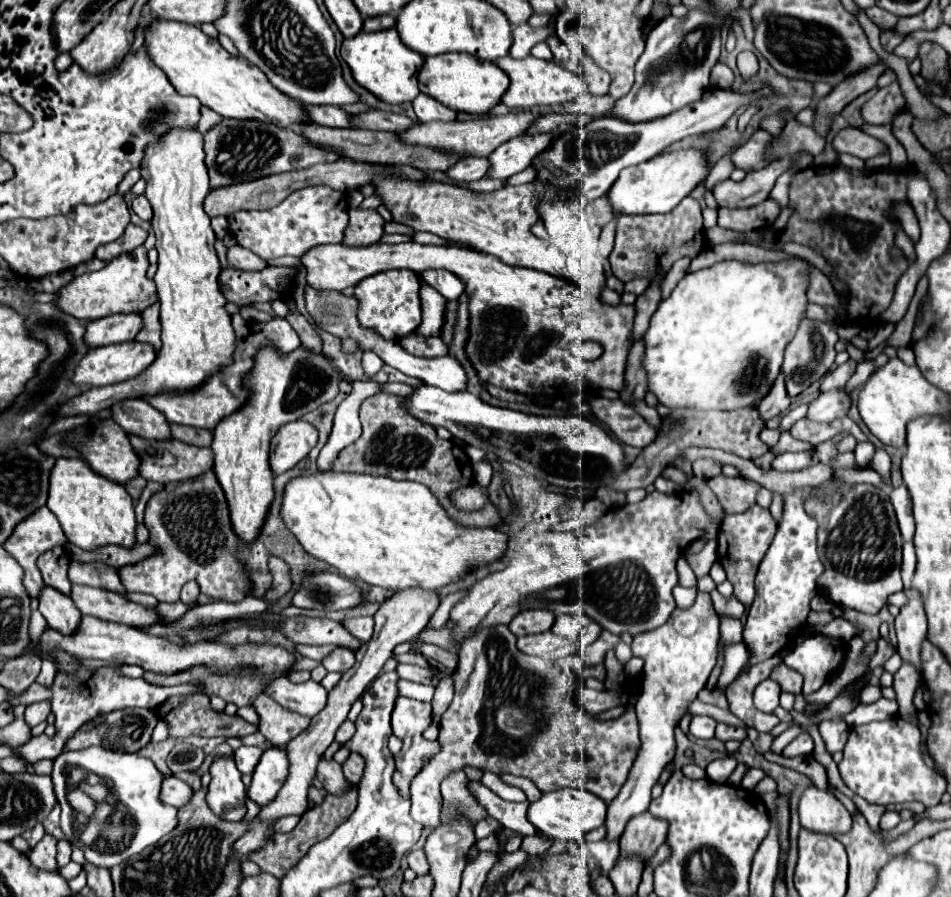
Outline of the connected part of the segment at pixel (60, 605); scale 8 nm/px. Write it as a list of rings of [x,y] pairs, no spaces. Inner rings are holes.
[[[44,587],[38,601],[40,601],[38,611],[44,615],[46,623],[54,631],[58,631],[62,635],[74,635],[76,633],[80,619],[82,619],[82,613],[76,609],[76,605],[70,597],[56,593],[56,589],[52,589],[52,587]]]

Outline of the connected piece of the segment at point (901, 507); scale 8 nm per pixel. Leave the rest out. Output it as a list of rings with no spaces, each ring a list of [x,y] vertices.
[[[906,485],[896,487],[896,489],[890,493],[890,499],[892,499],[892,505],[894,505],[894,509],[896,509],[896,517],[898,517],[898,525],[900,525],[900,531],[902,531],[904,541],[912,541],[912,537],[914,537],[912,499],[910,499],[910,493],[908,493]]]

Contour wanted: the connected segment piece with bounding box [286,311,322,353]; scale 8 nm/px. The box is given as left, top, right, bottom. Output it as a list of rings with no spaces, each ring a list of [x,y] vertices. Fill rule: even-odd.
[[[292,311],[292,313],[286,317],[286,321],[298,331],[298,335],[300,335],[300,339],[302,339],[302,347],[308,345],[310,351],[322,353],[322,339],[320,339],[320,335],[314,331],[314,327],[312,327],[298,311]]]

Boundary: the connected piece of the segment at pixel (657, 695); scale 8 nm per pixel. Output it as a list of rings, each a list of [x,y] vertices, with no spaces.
[[[698,593],[696,603],[690,609],[674,609],[672,617],[668,619],[666,625],[648,631],[648,633],[640,633],[634,637],[632,641],[632,655],[640,657],[644,661],[644,671],[642,671],[642,697],[636,703],[636,715],[638,715],[638,723],[640,723],[640,739],[642,739],[642,747],[638,753],[638,759],[628,775],[626,785],[622,787],[622,791],[618,793],[618,797],[608,805],[608,817],[606,817],[606,841],[616,841],[620,839],[620,835],[624,833],[626,823],[638,815],[644,813],[650,805],[650,789],[654,787],[654,783],[658,781],[662,769],[666,767],[666,763],[670,763],[674,759],[674,727],[678,725],[680,717],[686,713],[688,705],[692,699],[696,699],[698,691],[704,689],[714,665],[716,665],[716,643],[720,639],[720,619],[712,607],[712,599],[708,593]]]

